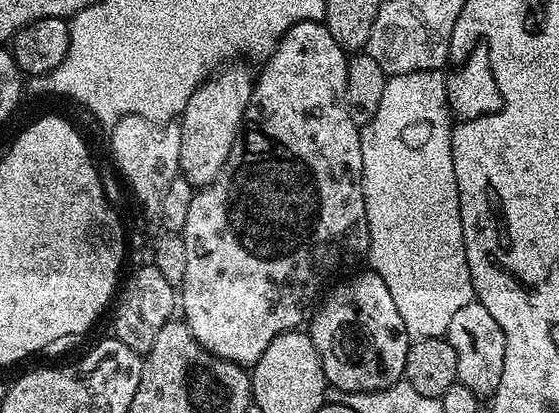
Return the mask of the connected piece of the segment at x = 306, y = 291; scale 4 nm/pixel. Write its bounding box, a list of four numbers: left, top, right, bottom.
[180,21,370,365]

